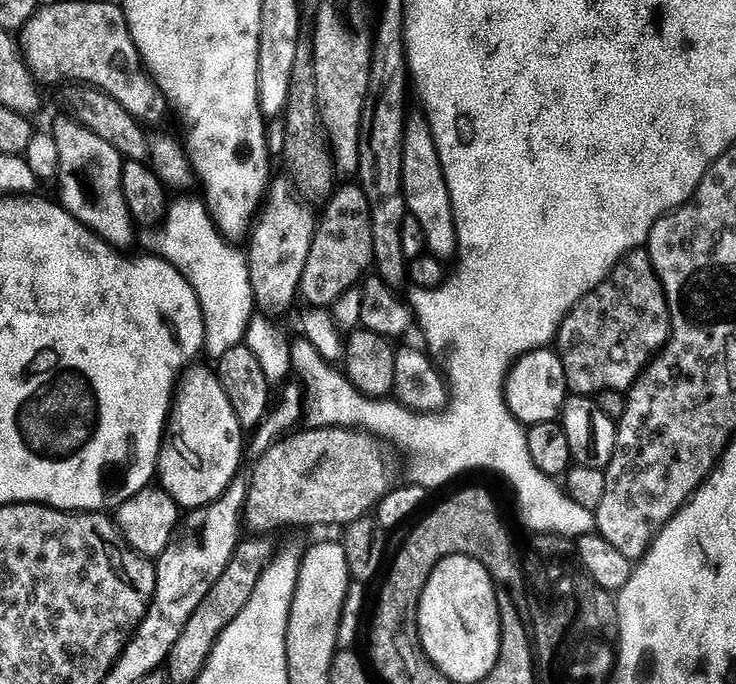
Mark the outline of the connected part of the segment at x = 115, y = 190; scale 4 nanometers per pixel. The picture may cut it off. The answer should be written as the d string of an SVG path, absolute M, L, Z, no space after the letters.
M62 114L53 122L50 133L58 146L58 170L55 179L58 183L60 182L59 204L74 219L82 222L82 226L90 229L93 236L104 240L111 248L128 250L124 248L130 247L132 243L134 245L137 243L138 232L133 228L133 226L135 227L134 219L124 197L123 178L126 169L124 157L120 155L118 150L114 150L114 146L110 146L110 142L98 138L98 134L92 133L86 126L68 114Z

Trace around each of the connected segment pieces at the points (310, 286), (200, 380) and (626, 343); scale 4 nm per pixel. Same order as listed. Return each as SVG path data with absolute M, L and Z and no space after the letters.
M359 186L353 188L342 187L332 193L332 197L323 205L322 215L316 225L316 236L312 239L310 256L306 258L306 266L302 270L299 299L304 299L305 305L313 308L325 308L336 303L342 294L351 291L364 271L373 267L372 240L371 240L371 208L366 194Z
M196 367L185 368L177 383L158 465L159 487L184 510L205 508L217 500L237 479L240 459L244 452L246 456L246 432L238 422L238 414L234 414L234 406L230 406L230 398L226 398L226 392L222 390L219 375L213 369L211 372L208 368Z
M655 270L650 272L619 272L613 271L609 279L588 292L577 301L578 310L574 316L568 316L568 328L574 330L586 330L588 336L590 330L594 330L594 391L597 394L604 392L627 393L634 387L636 380L644 373L644 369L652 363L660 349L668 343L668 337L672 334L672 319L668 309L668 299L664 293L662 282Z

